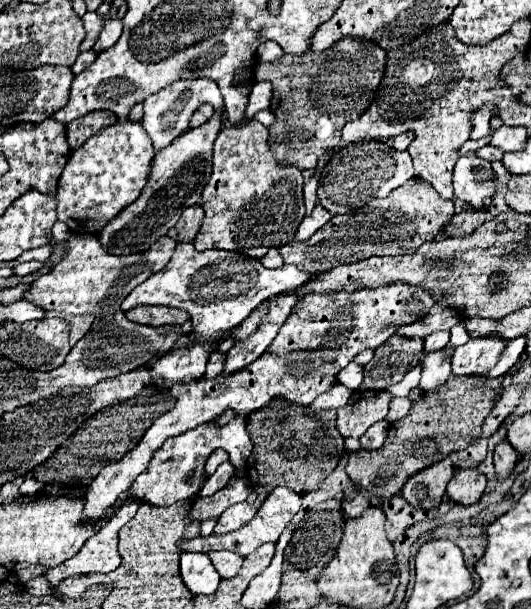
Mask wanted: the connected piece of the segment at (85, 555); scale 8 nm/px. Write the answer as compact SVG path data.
M134 501L121 506L115 516L111 516L101 530L87 540L87 544L77 552L71 560L65 560L63 564L49 570L45 576L51 584L61 582L63 578L75 576L75 574L87 574L87 572L111 572L115 566L121 564L118 552L118 533L121 528L133 518L139 503Z

